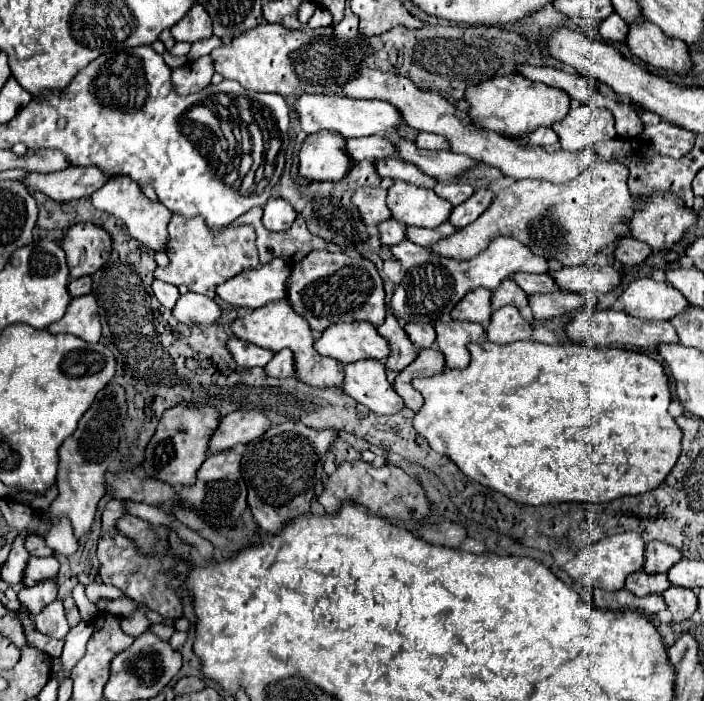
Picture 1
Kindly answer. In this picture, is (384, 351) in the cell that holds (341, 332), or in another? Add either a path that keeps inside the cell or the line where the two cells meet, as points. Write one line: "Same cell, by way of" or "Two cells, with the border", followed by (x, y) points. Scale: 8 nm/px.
Same cell, by way of (362, 331)

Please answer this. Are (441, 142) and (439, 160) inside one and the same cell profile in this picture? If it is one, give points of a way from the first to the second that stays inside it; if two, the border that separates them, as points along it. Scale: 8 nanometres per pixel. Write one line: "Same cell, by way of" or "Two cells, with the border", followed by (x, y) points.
Two cells, with the border (415, 142), (416, 147), (419, 147), (423, 150), (451, 150)

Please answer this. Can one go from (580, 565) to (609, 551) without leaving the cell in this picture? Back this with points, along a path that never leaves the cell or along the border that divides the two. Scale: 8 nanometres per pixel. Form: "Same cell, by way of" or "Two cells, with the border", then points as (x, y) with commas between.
Same cell, by way of (613, 564)

